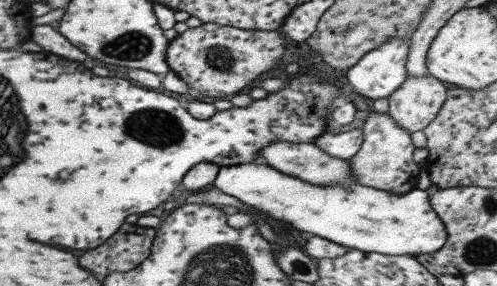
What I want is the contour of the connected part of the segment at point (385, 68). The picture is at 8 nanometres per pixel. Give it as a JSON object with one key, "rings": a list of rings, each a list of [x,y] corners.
{"rings":[[[388,39],[386,43],[378,45],[376,49],[364,53],[352,67],[346,71],[346,81],[352,87],[354,93],[360,97],[376,100],[388,98],[388,96],[404,81],[406,77],[406,56],[408,56],[409,39]]]}

